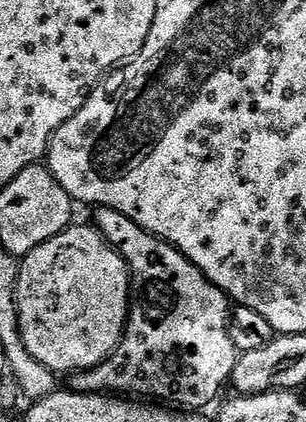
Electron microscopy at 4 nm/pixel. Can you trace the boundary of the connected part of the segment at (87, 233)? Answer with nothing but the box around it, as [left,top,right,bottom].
[18,223,130,375]

